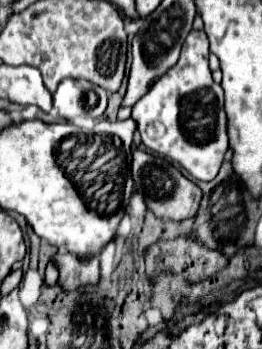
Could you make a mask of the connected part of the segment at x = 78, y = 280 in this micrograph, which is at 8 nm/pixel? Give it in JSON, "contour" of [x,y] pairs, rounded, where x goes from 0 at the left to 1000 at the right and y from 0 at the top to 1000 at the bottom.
{"contour":[[[221,722],[206,734],[206,756],[229,785],[221,819],[244,837],[298,831],[305,819],[366,819],[382,808],[382,762],[366,734],[351,745],[305,745],[260,722]]]}

